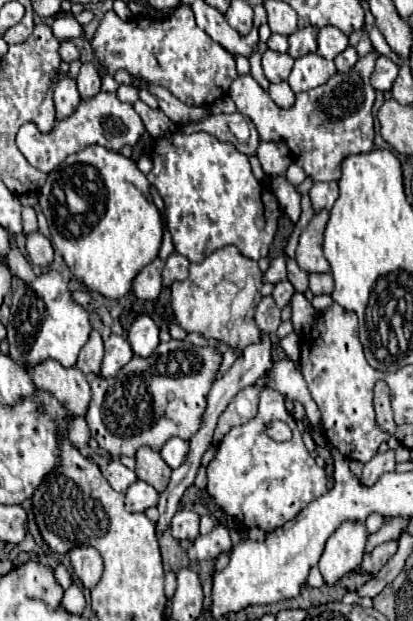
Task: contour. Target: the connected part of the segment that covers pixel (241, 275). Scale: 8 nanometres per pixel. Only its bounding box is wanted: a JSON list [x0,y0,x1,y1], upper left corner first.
[172,245,262,349]

